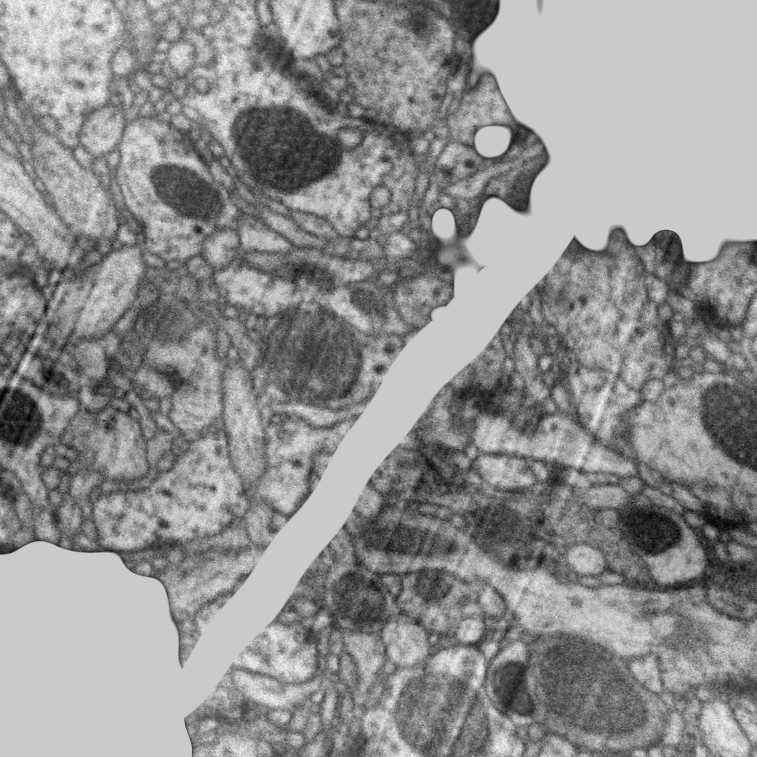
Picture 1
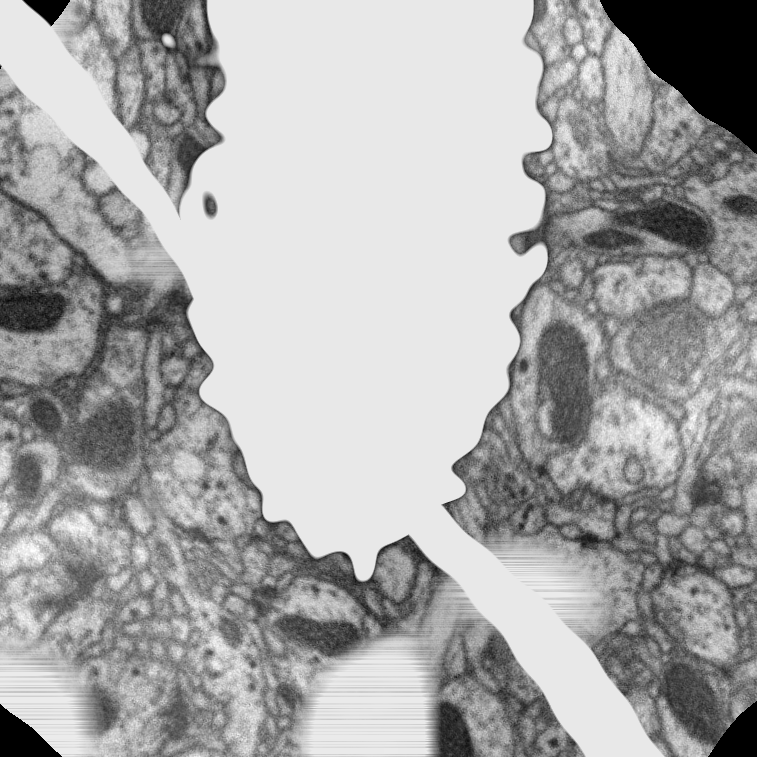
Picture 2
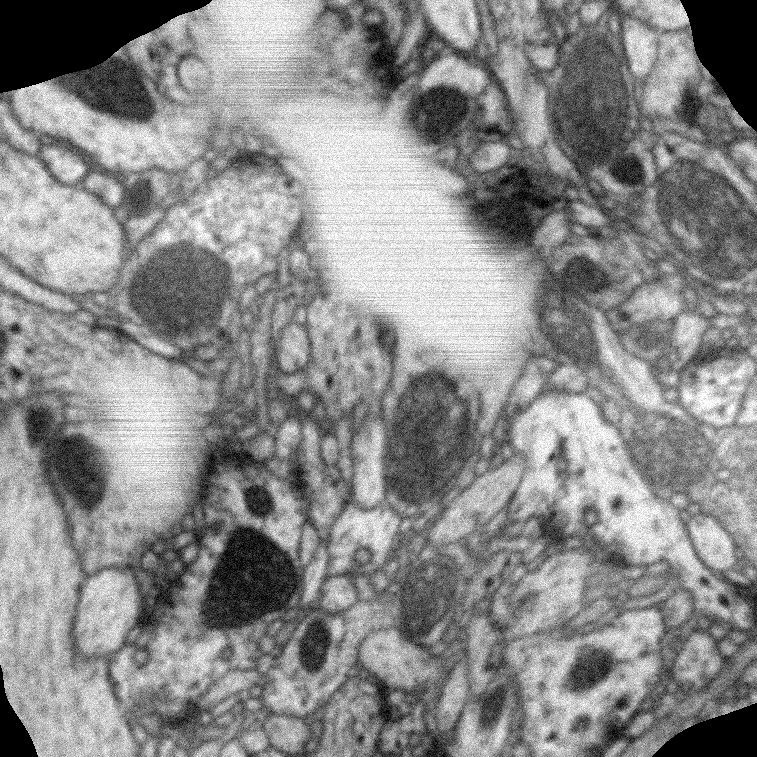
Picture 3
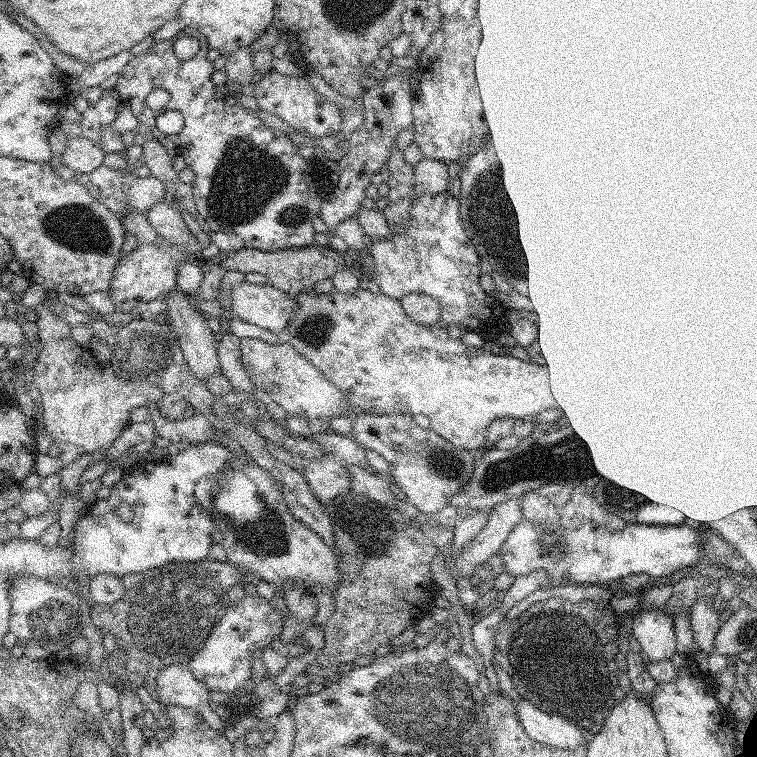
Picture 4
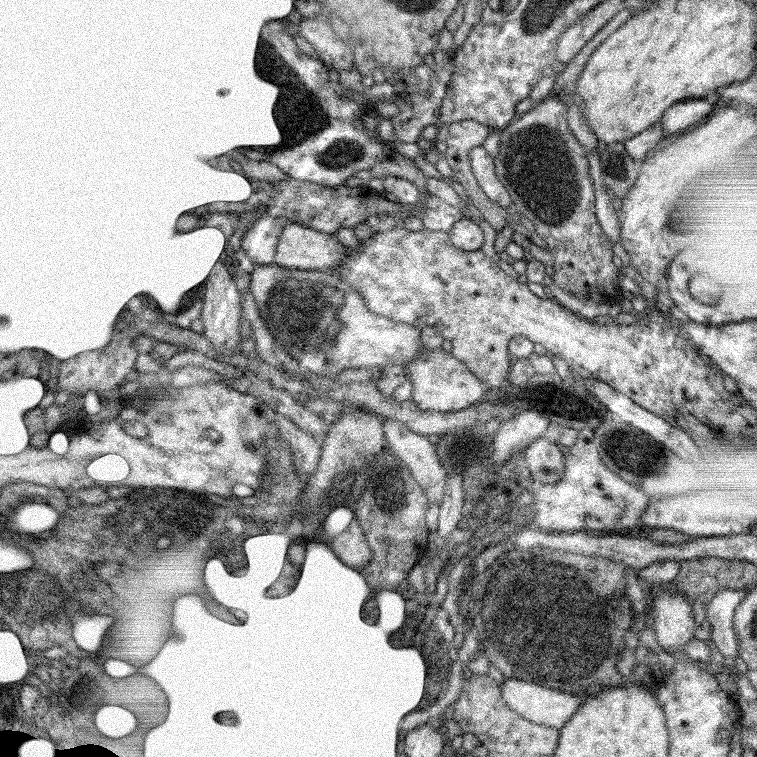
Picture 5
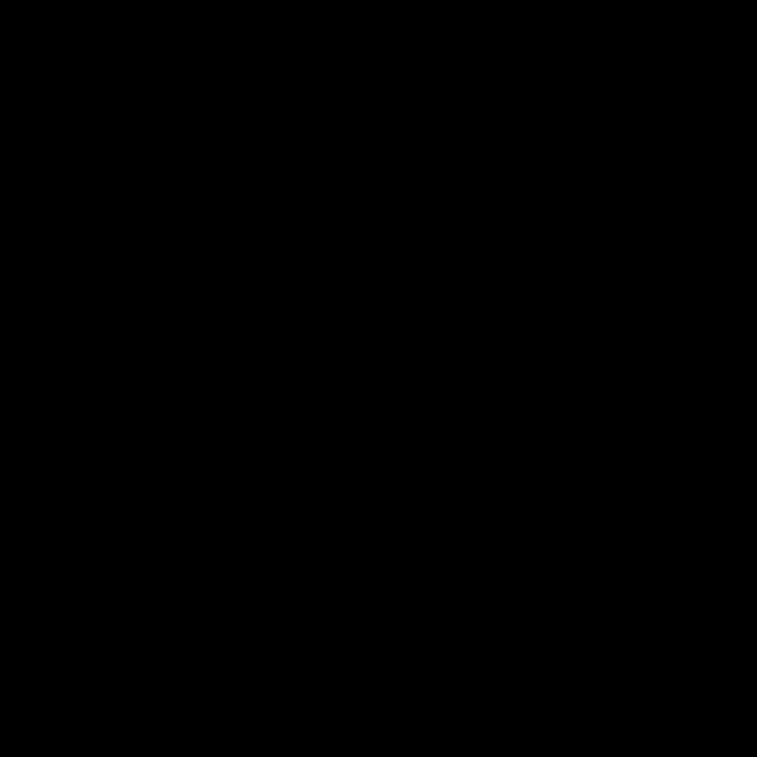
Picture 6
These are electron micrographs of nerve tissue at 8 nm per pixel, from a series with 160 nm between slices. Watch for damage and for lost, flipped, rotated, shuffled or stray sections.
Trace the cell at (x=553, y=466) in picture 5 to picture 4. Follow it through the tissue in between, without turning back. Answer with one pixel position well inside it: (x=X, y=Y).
(x=535, y=509)

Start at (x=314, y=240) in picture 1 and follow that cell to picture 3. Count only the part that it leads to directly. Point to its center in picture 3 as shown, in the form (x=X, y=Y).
(x=315, y=573)

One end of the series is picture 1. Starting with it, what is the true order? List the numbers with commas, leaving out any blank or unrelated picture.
1, 3, 5, 4, 2

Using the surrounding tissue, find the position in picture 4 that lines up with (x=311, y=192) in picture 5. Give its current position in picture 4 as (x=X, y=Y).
(x=286, y=254)

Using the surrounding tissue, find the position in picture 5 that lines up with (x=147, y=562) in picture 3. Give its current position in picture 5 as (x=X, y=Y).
(x=320, y=11)

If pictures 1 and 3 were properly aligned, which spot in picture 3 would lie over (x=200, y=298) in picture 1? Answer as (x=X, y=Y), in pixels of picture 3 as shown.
(x=400, y=587)

